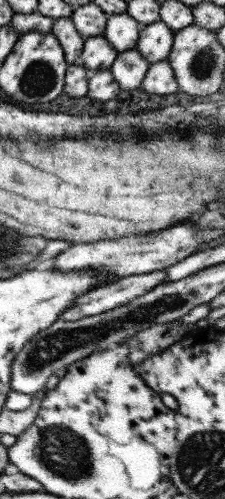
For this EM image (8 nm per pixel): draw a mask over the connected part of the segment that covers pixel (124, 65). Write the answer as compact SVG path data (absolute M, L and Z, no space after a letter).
M135 48L116 54L108 68L121 90L138 90L148 69L148 63L138 54Z

